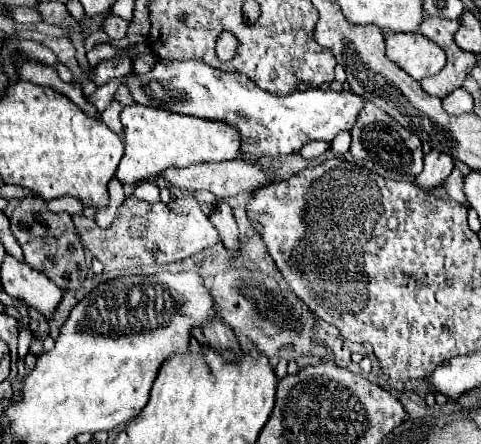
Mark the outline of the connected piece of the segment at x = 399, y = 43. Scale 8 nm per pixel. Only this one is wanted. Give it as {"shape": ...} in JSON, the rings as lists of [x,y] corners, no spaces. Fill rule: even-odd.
{"shape":[[[391,33],[385,43],[387,59],[399,65],[415,81],[437,75],[445,67],[445,51],[421,33]]]}

